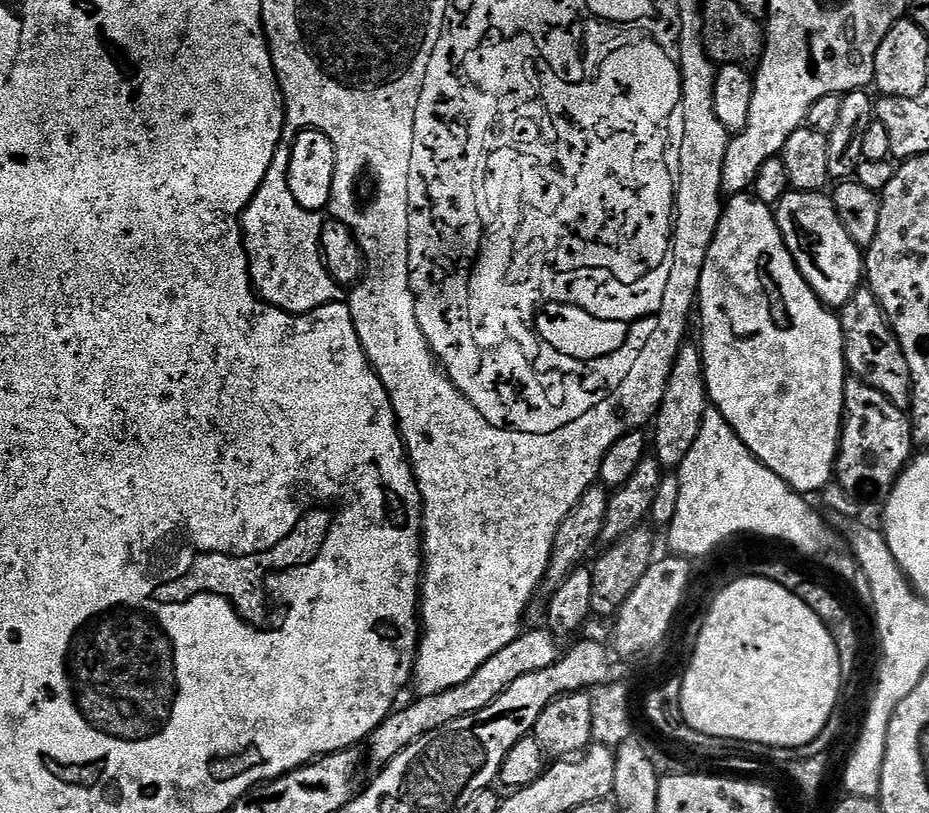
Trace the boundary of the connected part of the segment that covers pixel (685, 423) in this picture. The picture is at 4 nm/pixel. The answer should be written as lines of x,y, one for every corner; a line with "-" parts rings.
686,342
680,347
678,358
670,370
664,397
654,417
654,425
656,424
654,455
660,461
661,469
679,469
680,464
690,454
690,450
694,450
694,442
700,440
702,422
709,407
708,387
704,377
704,353
701,352
699,343

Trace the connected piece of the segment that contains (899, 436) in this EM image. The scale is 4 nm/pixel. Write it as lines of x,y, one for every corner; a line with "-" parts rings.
855,378
844,381
844,429
840,432
840,452
836,456
835,479
852,496
883,502
896,480
913,459
912,422
886,394

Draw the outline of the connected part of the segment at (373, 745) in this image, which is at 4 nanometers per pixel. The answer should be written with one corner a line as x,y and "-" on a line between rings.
544,626
534,629
533,632
521,631
518,639
510,642
510,646
502,646
502,650
498,650
498,654
494,654
494,658
490,658
478,670
474,670
474,674
470,678
466,678
466,682
462,686
454,686
436,696
420,696
409,708
402,709
403,707
401,707
399,710
393,710
372,731
372,735
367,741
366,747
372,751
373,762
376,763
376,766
389,764
395,756
402,754
402,750
406,750
406,746
410,746
418,738
422,738
458,718
469,716
490,706
490,702
494,702
494,698
498,698
498,694
505,692
511,684
518,682
518,678
522,678
526,674
534,674
534,670
546,670
546,666
554,666
554,662
558,662
562,655
560,644
561,641

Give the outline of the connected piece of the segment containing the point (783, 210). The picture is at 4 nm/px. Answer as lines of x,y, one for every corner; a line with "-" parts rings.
789,190
781,198
780,203
775,205
774,211
776,213
776,221
780,227
780,233
784,235
786,246
790,250
798,270
804,275
804,281
815,290
817,298
829,309
839,310
843,308
844,303
856,293
857,288
861,287
866,273
862,249
854,242
854,238
850,238
846,226
842,226
831,195
824,192

